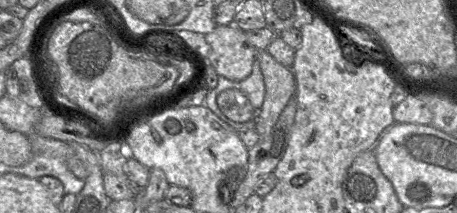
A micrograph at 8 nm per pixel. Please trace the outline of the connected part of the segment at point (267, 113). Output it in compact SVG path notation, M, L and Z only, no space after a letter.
M257 50L256 59L265 83L265 97L255 116L255 130L266 138L292 96L296 96L293 71L277 62L267 50Z

